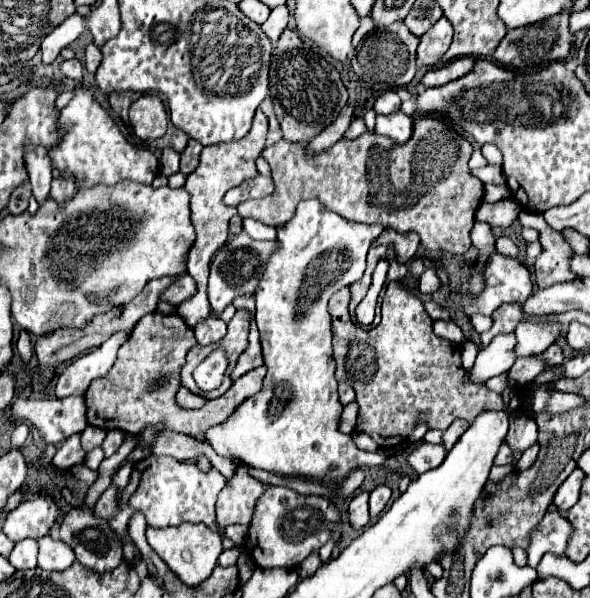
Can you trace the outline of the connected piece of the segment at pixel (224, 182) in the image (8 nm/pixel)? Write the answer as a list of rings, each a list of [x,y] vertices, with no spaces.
[[[259,109],[253,119],[251,131],[245,135],[245,139],[239,139],[235,143],[219,143],[219,145],[209,145],[201,153],[201,163],[199,167],[187,175],[185,189],[191,195],[191,219],[197,229],[197,243],[189,253],[189,263],[187,263],[187,273],[195,279],[197,291],[191,299],[183,301],[177,307],[177,313],[187,319],[189,327],[195,327],[199,321],[209,317],[209,299],[207,299],[207,277],[209,277],[209,263],[213,255],[225,245],[227,235],[229,235],[229,219],[237,215],[235,207],[227,207],[223,203],[223,195],[231,189],[237,187],[241,181],[255,177],[255,159],[261,155],[265,149],[265,137],[267,137],[267,117]]]

